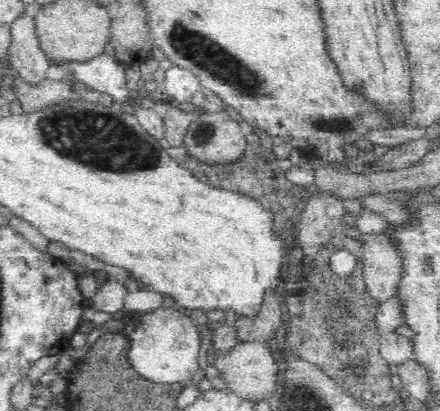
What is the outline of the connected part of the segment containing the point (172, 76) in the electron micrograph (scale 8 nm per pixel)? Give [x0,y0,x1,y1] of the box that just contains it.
[166,65,203,104]

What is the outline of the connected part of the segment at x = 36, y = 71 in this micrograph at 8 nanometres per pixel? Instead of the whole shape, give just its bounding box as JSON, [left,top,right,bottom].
[9,16,51,84]

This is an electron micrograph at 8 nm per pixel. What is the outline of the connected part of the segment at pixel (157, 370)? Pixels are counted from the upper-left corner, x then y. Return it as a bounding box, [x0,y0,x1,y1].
[118,306,201,386]

